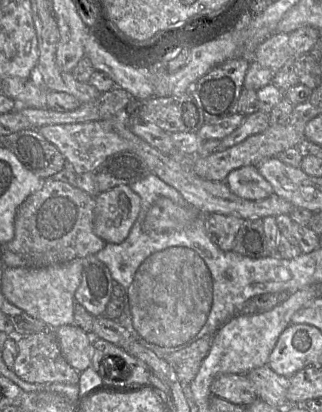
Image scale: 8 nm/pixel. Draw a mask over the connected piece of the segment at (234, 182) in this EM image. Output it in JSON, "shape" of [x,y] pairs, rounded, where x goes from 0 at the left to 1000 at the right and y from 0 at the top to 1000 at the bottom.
{"shape":[[[761,403],[717,415],[696,439],[730,473],[776,488],[842,476],[842,447],[804,420],[795,403]]]}

